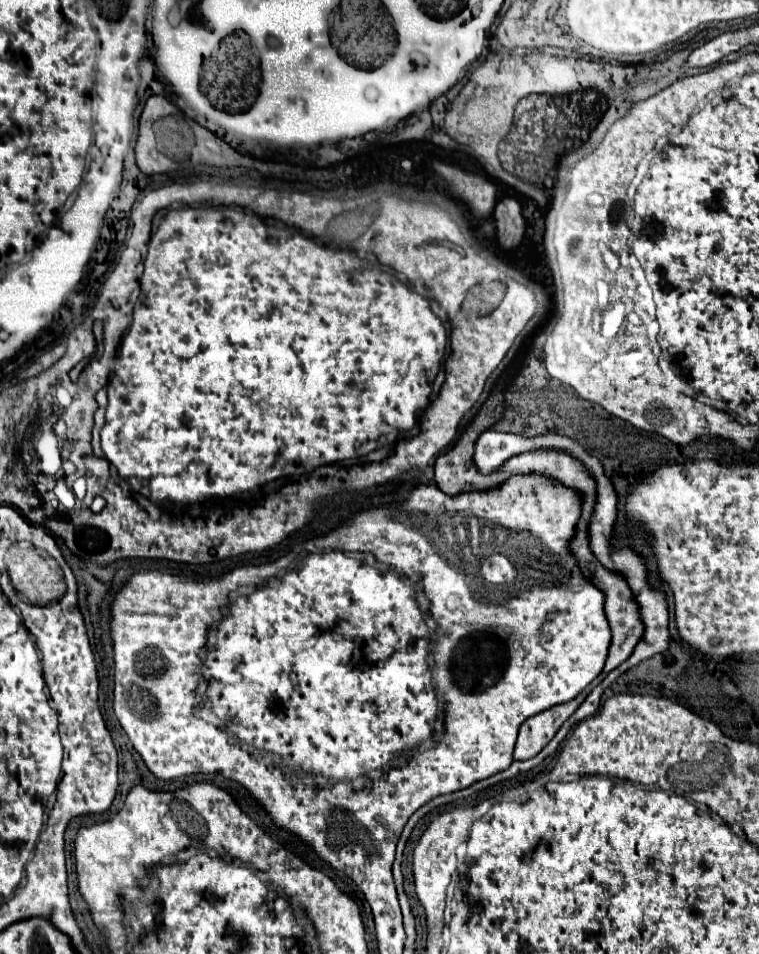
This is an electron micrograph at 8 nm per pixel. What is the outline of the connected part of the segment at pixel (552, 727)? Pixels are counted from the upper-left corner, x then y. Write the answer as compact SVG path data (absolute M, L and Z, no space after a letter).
M580 693L572 703L564 703L534 715L532 719L526 719L520 725L516 749L514 749L514 759L532 759L538 755L538 751L556 735L556 731L562 727L562 723L580 707L580 703L588 697L588 693Z

